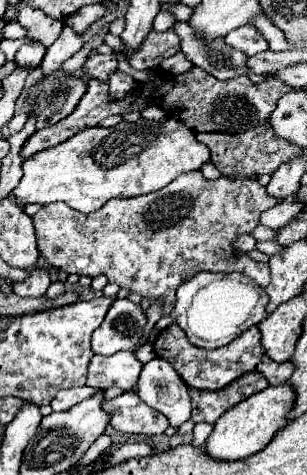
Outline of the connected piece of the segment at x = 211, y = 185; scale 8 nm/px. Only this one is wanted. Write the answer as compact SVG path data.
M195 170L175 178L157 192L133 196L127 200L107 200L103 208L89 214L77 212L59 202L47 204L33 216L33 226L37 250L49 268L91 278L103 274L109 278L109 282L129 290L129 294L137 294L149 302L161 300L163 316L167 316L167 312L171 312L171 304L175 304L175 288L179 288L183 280L191 280L195 272L243 272L261 288L269 284L269 264L255 262L247 252L233 248L233 240L243 234L251 234L259 226L259 214L275 204L279 204L279 200L267 196L267 188L253 178L221 176L219 180L203 180L203 174Z

